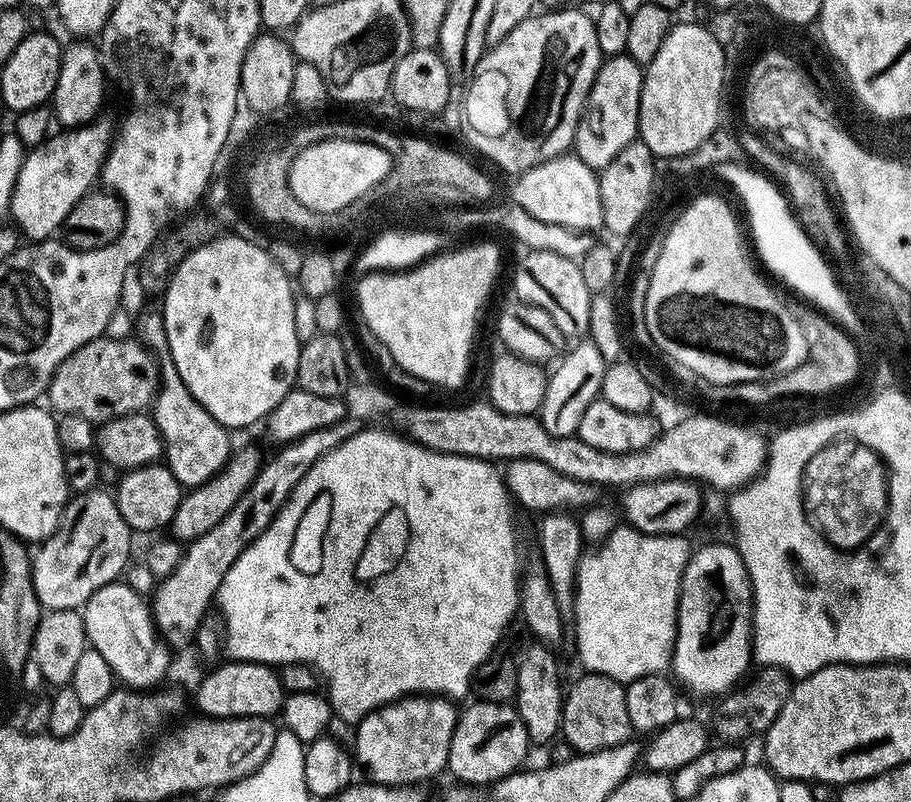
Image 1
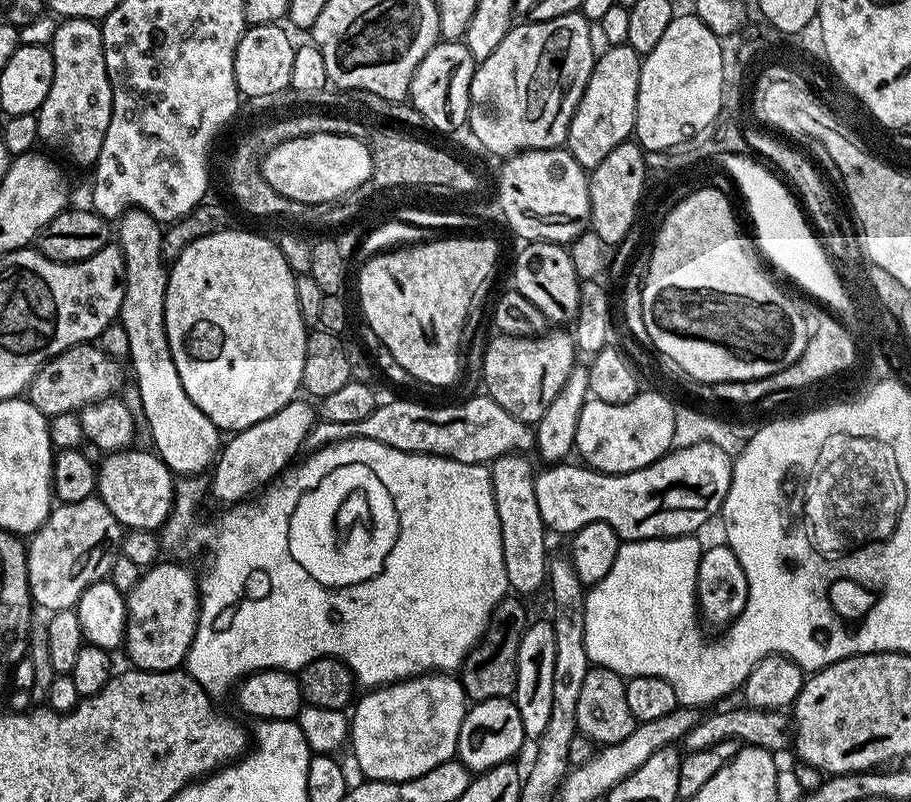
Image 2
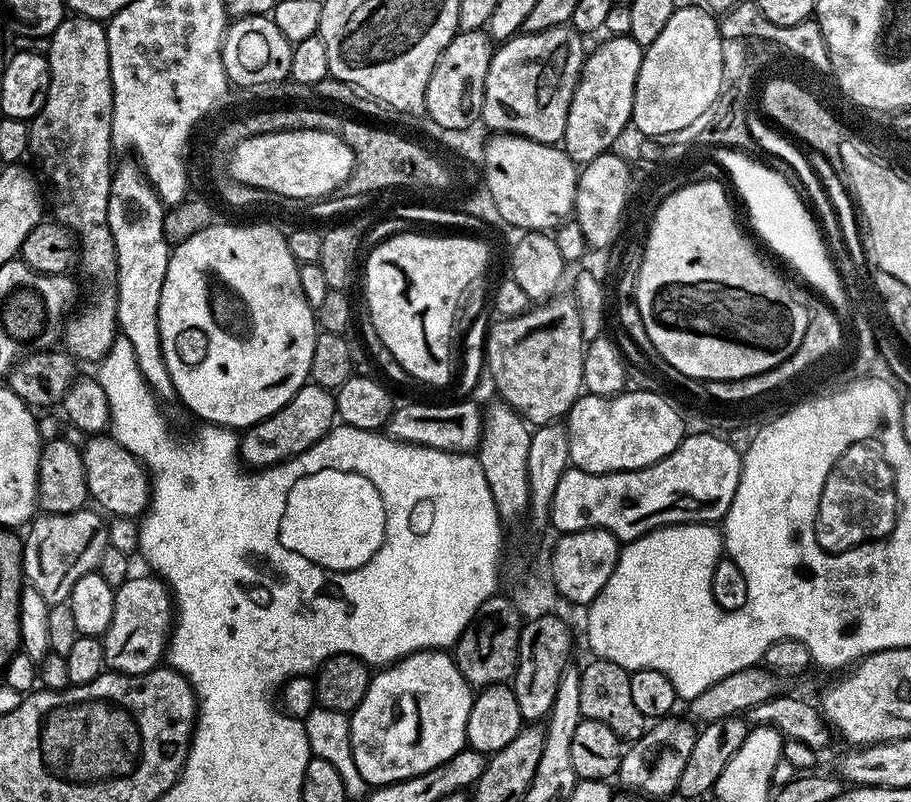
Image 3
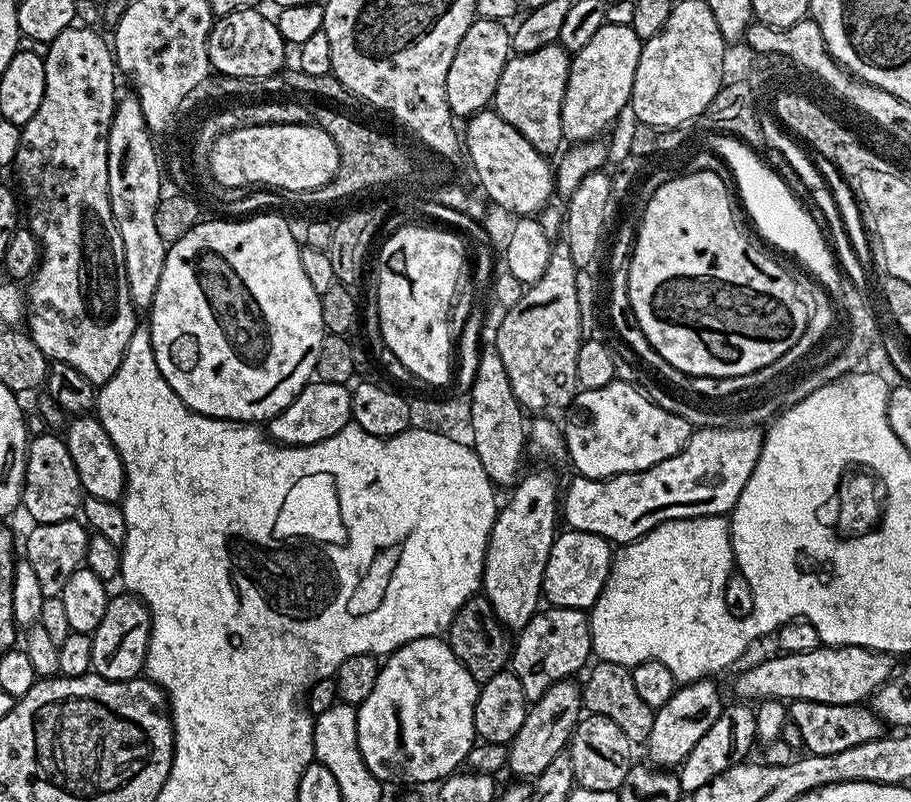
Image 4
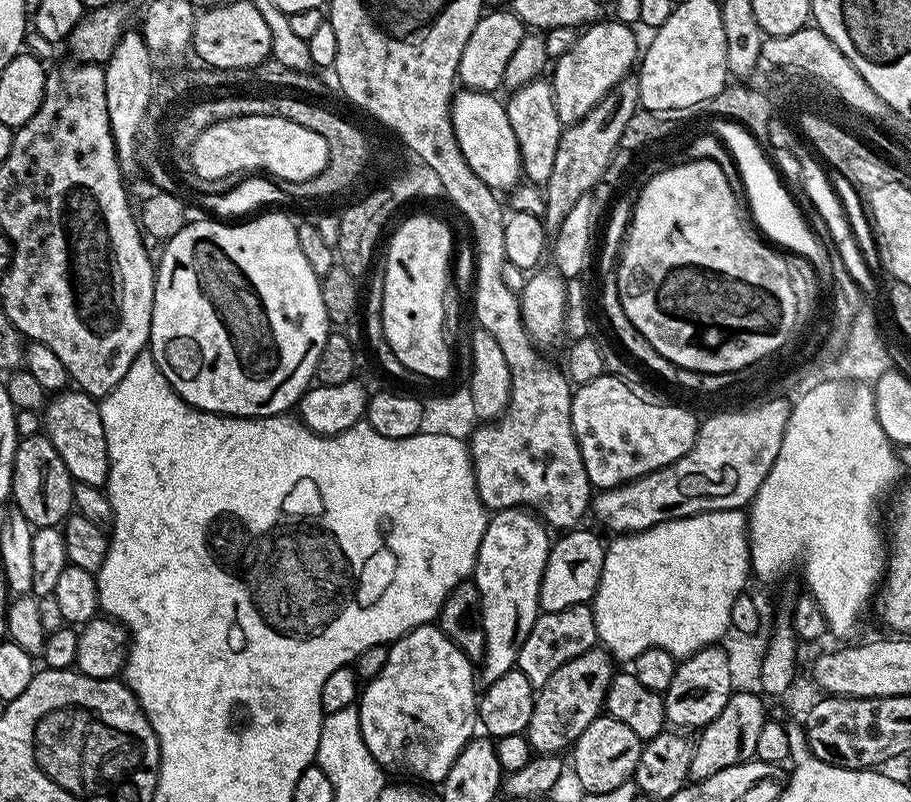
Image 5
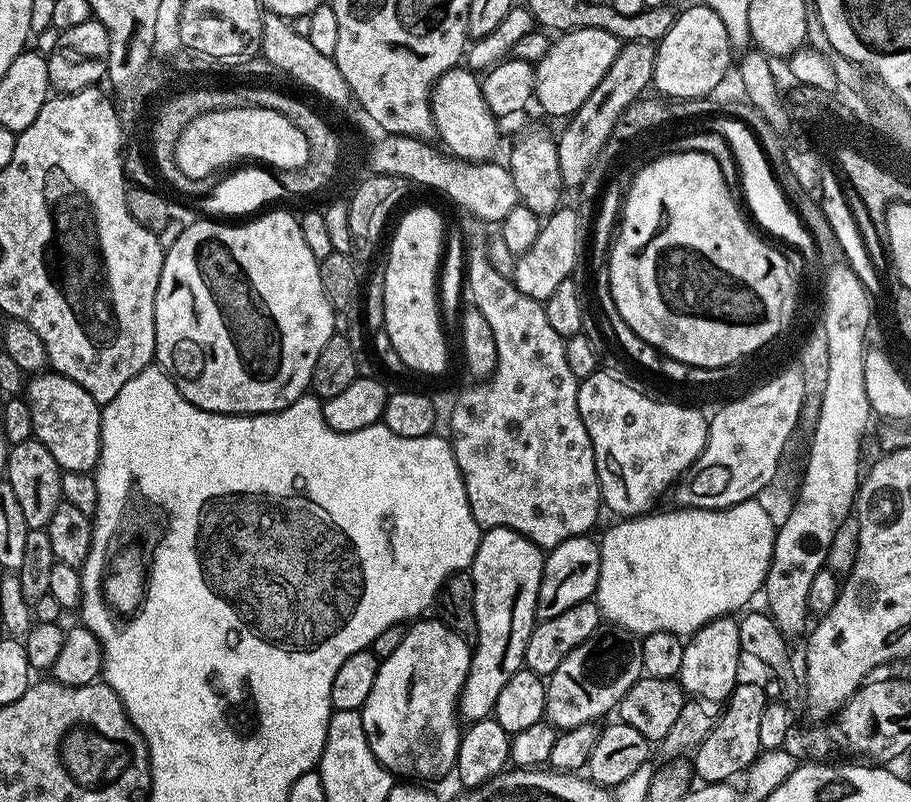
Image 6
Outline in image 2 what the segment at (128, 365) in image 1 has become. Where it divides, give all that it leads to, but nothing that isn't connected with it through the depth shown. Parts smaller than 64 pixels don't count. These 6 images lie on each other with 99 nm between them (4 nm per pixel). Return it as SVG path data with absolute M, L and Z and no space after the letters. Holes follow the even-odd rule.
M92 342L75 344L41 366L28 384L26 399L49 418L54 414L79 413L80 409L90 406L90 402L116 396L124 384L124 376L126 380L125 365L117 357L108 355L103 348Z

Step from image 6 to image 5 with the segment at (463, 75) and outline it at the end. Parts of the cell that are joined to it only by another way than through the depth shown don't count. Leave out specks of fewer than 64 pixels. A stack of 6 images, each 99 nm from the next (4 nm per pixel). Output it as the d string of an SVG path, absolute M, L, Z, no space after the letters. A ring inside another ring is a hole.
M460 90L452 98L452 125L458 146L474 174L493 190L512 190L521 183L520 147L510 126L508 109L491 92Z

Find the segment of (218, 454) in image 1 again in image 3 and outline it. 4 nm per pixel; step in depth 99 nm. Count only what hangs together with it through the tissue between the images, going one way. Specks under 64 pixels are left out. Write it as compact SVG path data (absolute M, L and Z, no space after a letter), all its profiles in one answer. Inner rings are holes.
M124 158L121 164L119 161L112 174L108 199L108 229L114 238L116 251L116 327L119 335L126 337L130 346L134 346L134 358L138 362L138 370L142 370L142 378L146 378L161 401L167 402L176 396L176 388L172 385L170 370L166 370L166 358L162 354L158 330L158 306L162 302L162 282L166 282L166 266L170 255L170 245L162 230L165 211L164 201L152 189L151 182L144 177L139 167L128 158Z

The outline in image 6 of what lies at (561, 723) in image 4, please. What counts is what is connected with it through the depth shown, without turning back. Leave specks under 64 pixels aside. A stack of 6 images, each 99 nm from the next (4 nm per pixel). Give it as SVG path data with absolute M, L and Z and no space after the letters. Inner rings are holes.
M605 625L597 630L586 642L574 646L562 662L558 662L558 670L547 677L544 693L544 715L553 725L572 729L583 724L593 724L608 711L615 709L621 698L644 676L642 666L642 650L640 640L633 633Z

